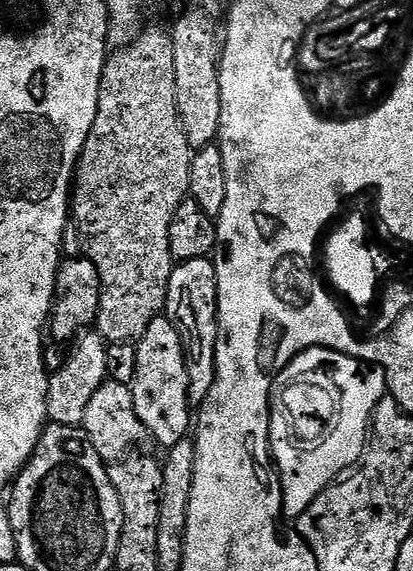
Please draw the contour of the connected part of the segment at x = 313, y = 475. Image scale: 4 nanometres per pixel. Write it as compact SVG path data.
M309 350L303 358L277 358L267 372L267 428L265 428L265 462L279 490L277 516L297 514L315 496L315 492L331 480L345 476L357 462L365 446L371 406L381 394L383 376L377 368L361 366L343 356L321 350Z

